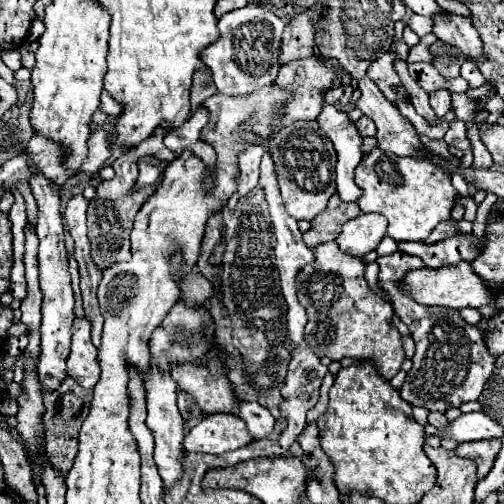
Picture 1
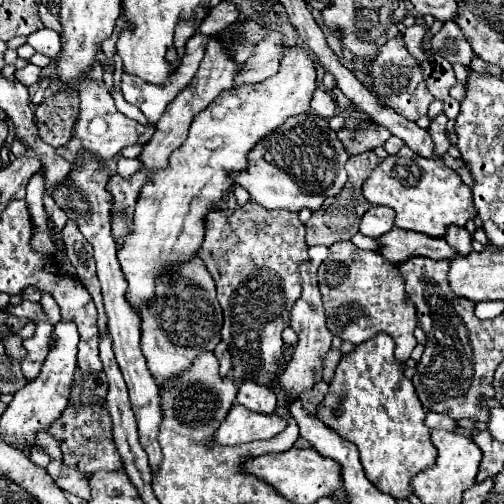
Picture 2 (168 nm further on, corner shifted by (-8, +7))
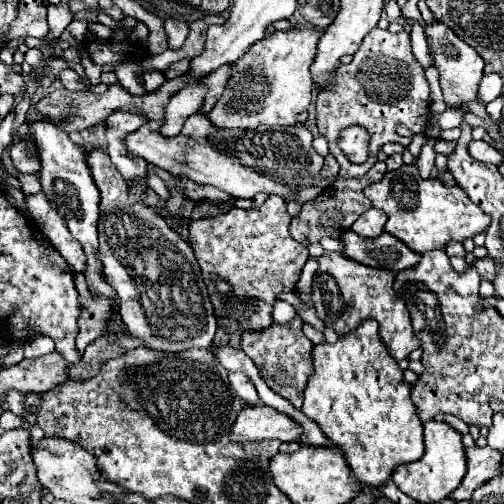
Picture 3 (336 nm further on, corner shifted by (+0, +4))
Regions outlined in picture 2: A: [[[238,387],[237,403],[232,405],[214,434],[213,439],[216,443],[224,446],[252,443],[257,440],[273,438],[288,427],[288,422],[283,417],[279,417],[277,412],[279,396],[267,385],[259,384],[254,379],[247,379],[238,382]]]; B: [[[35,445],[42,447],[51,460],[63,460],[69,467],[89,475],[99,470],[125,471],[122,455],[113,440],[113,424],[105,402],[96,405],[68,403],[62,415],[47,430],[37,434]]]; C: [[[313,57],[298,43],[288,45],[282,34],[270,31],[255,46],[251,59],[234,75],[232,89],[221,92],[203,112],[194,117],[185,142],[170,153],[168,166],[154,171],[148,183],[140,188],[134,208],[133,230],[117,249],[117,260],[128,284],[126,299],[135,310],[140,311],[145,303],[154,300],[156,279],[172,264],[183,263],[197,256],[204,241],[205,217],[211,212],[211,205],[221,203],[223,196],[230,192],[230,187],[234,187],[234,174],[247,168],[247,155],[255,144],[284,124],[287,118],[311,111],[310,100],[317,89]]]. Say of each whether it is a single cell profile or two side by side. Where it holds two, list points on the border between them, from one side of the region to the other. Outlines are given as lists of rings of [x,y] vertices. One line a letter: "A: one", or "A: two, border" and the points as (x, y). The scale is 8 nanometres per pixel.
A: two, border (237, 403), (256, 412), (265, 414), (276, 412)
B: two, border (47, 430), (57, 442), (63, 459)
C: two, border (285, 43), (282, 46), (278, 68), (274, 73), (259, 82), (233, 87)

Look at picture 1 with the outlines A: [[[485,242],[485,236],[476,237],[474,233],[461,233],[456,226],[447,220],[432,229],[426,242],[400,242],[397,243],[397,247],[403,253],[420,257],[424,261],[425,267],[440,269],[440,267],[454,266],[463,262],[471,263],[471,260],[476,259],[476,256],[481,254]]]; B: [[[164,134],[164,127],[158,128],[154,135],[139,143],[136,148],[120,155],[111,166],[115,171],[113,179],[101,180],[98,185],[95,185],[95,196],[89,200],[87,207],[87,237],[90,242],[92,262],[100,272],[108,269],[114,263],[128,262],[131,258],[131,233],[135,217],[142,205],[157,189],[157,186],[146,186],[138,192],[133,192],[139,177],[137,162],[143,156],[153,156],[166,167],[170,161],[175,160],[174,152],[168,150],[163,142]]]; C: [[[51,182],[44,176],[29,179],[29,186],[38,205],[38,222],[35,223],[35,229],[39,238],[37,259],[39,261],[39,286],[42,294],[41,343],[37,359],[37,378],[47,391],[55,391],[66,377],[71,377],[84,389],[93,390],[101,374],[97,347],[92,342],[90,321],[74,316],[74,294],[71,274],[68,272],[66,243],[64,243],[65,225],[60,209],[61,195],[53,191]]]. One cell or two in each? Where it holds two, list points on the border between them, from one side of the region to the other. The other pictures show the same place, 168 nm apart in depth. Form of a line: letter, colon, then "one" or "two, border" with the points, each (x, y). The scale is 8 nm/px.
A: two, border (459, 232), (441, 240), (426, 242)
B: one
C: two, border (76, 317), (71, 325), (70, 349), (65, 361), (67, 376)

